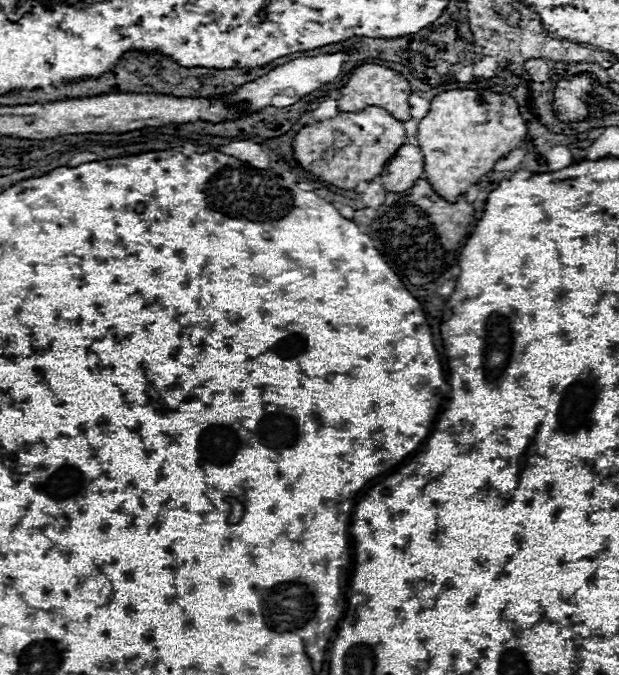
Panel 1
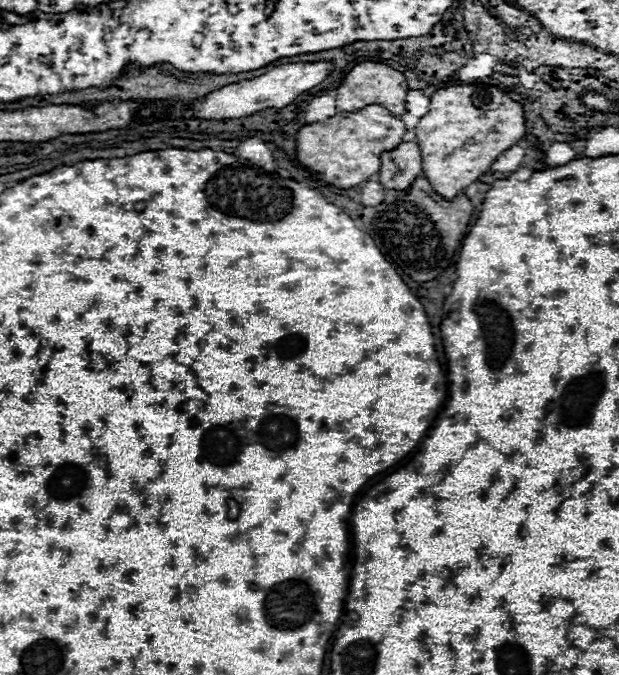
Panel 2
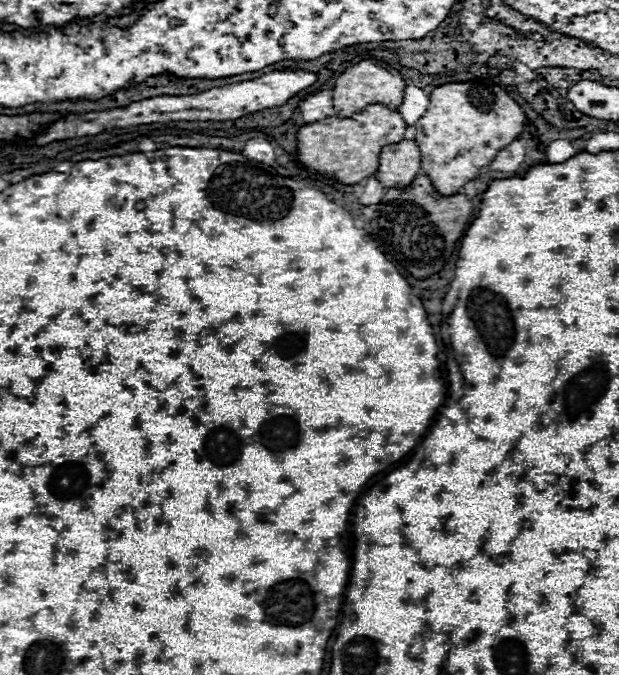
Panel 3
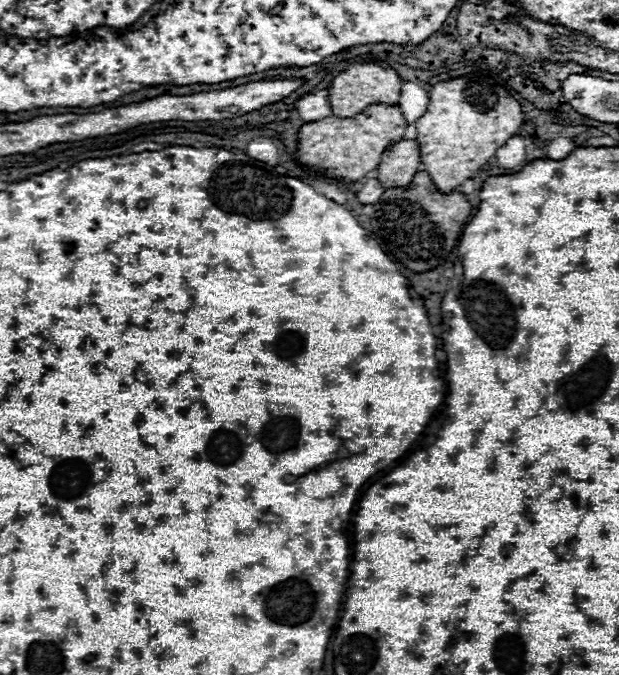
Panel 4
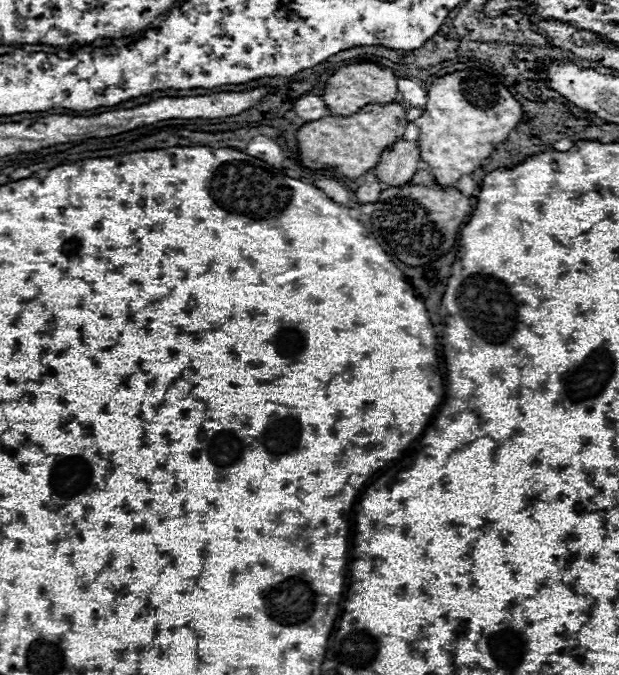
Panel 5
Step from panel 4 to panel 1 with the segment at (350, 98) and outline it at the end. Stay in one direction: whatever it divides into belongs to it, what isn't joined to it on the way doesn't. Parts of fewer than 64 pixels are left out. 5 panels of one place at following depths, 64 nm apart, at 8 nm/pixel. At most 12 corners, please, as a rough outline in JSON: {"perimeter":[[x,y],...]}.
{"perimeter":[[378,64],[356,68],[340,90],[338,110],[382,106],[410,118],[410,84]]}

